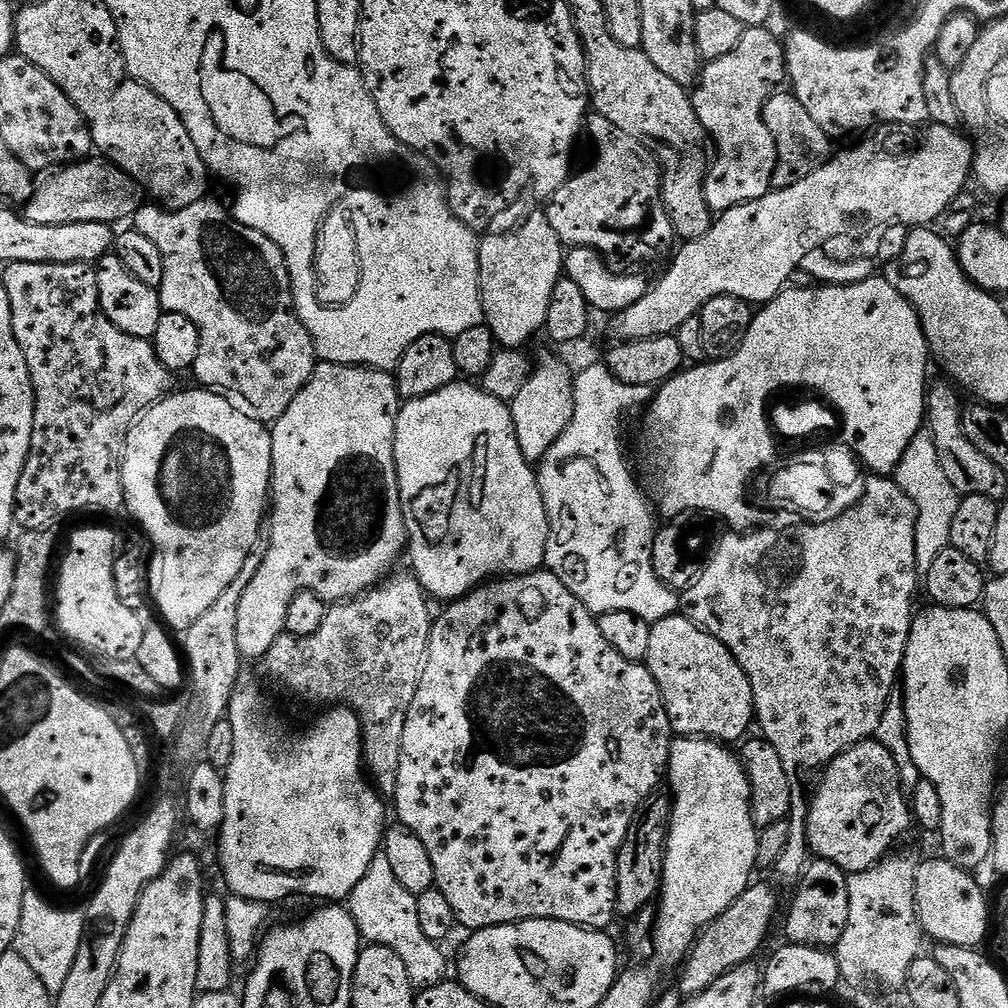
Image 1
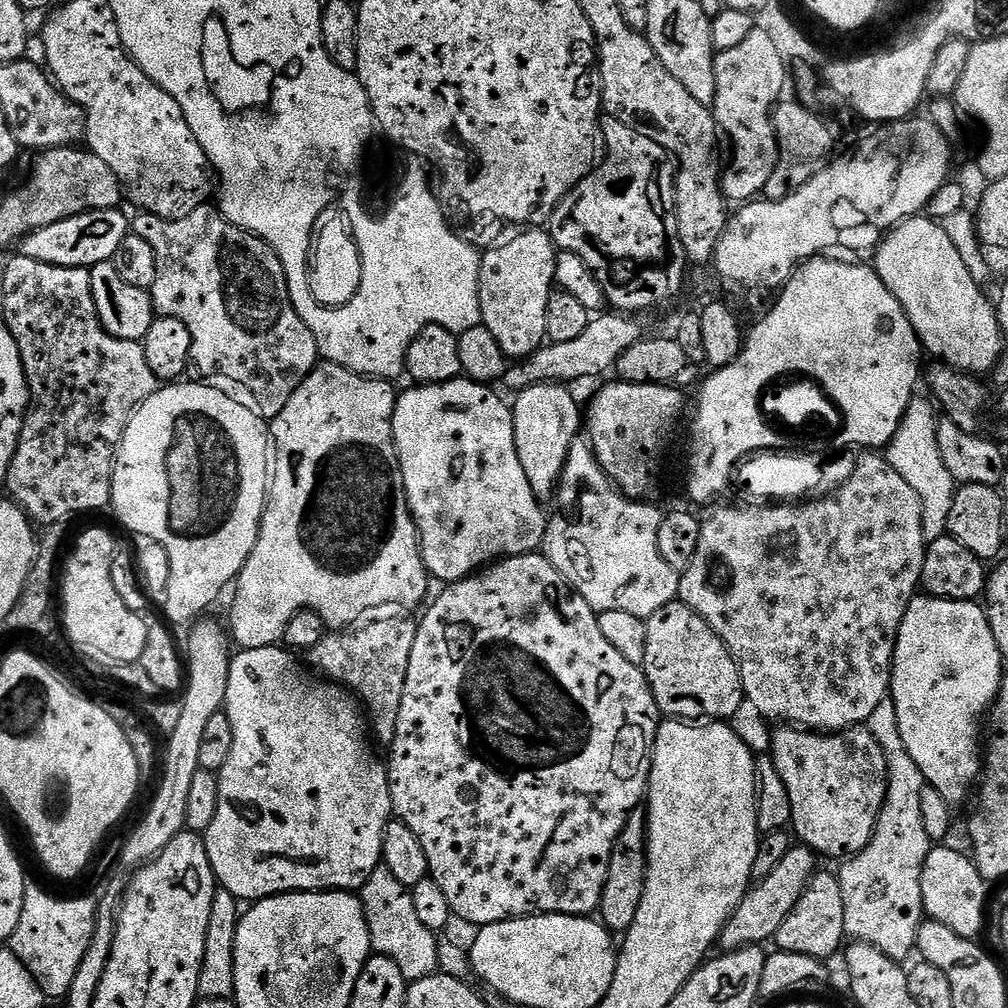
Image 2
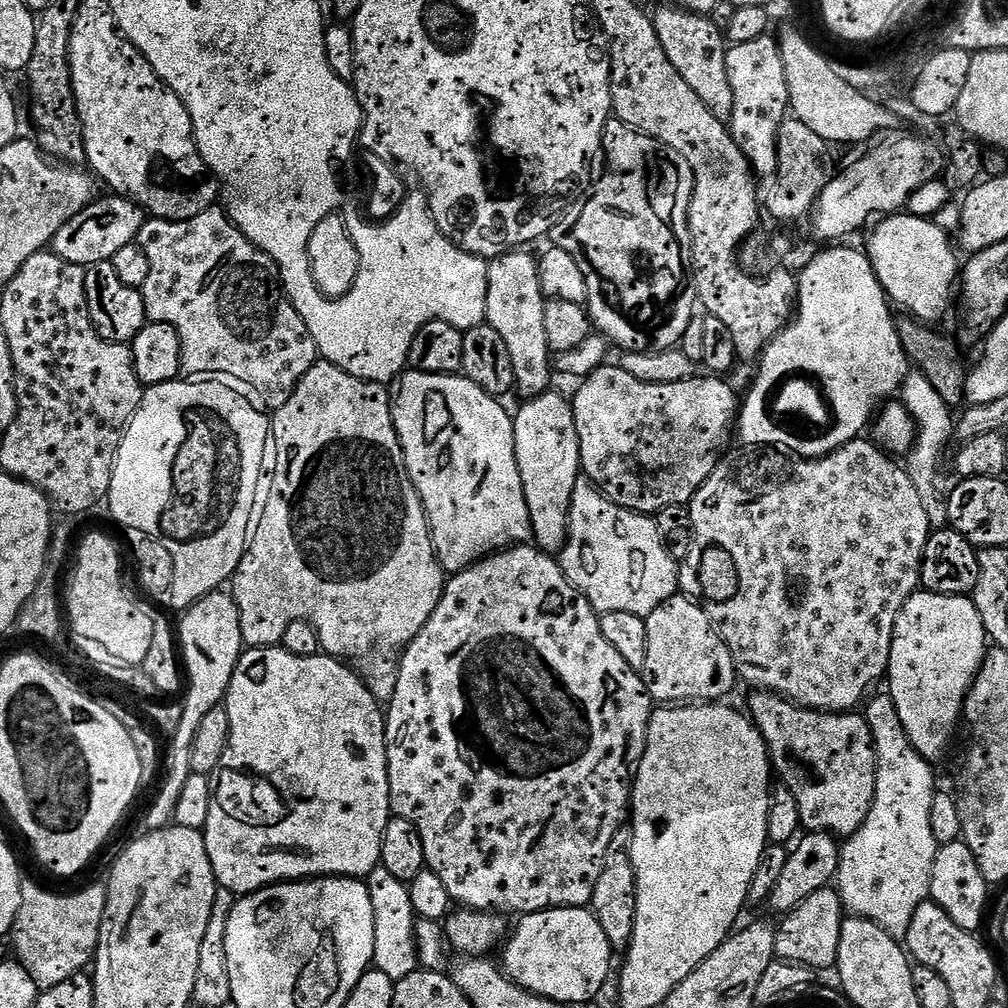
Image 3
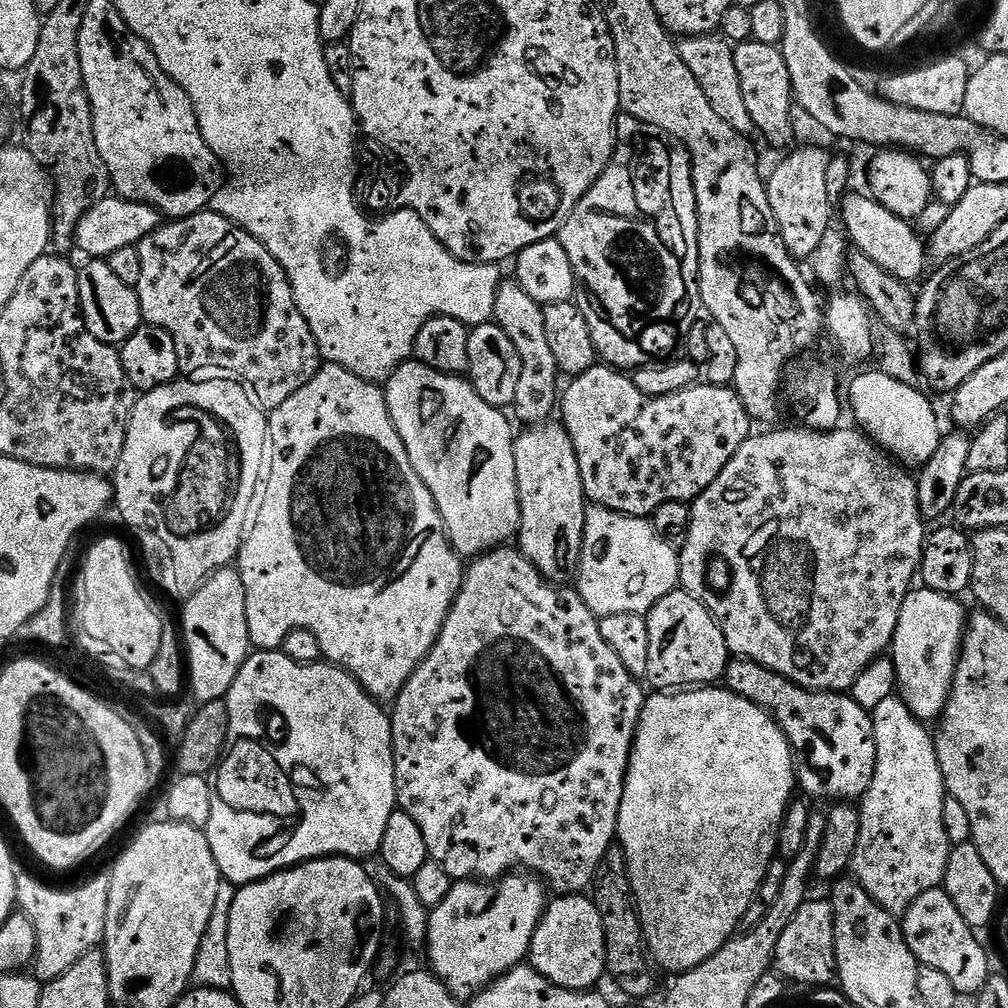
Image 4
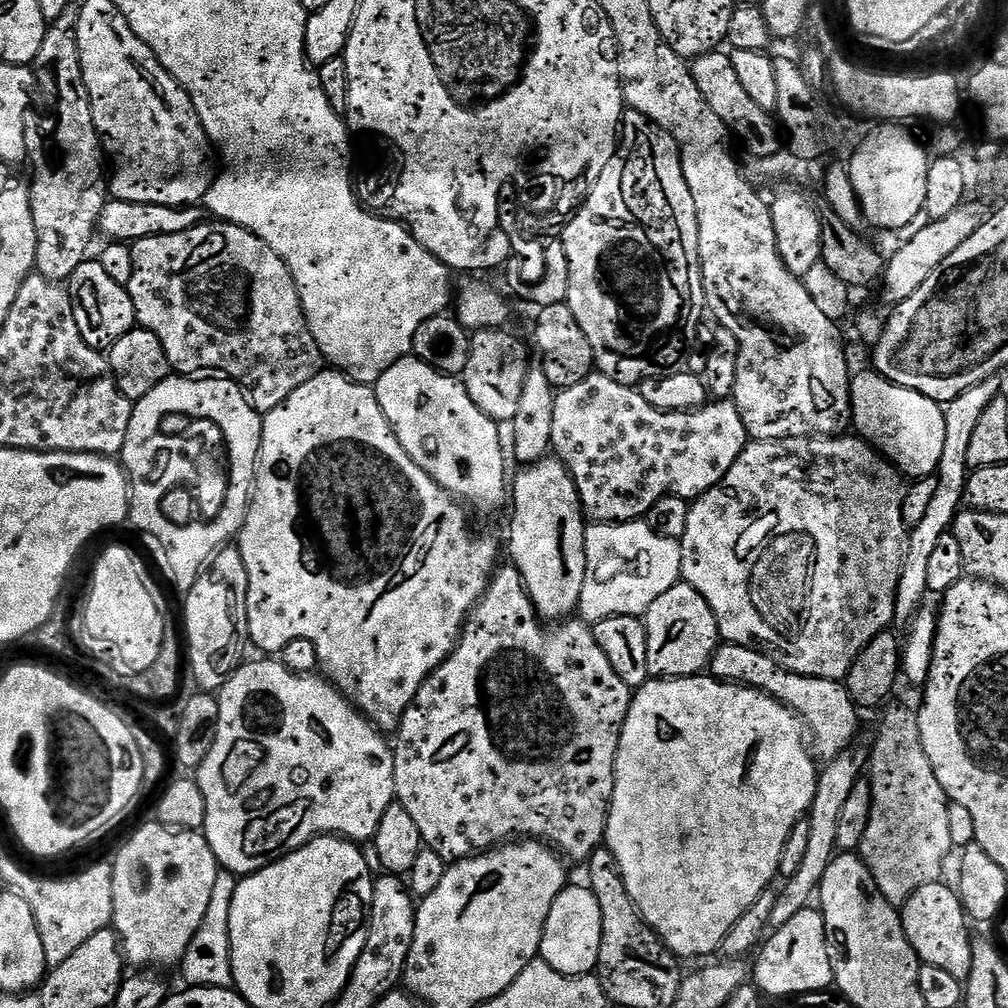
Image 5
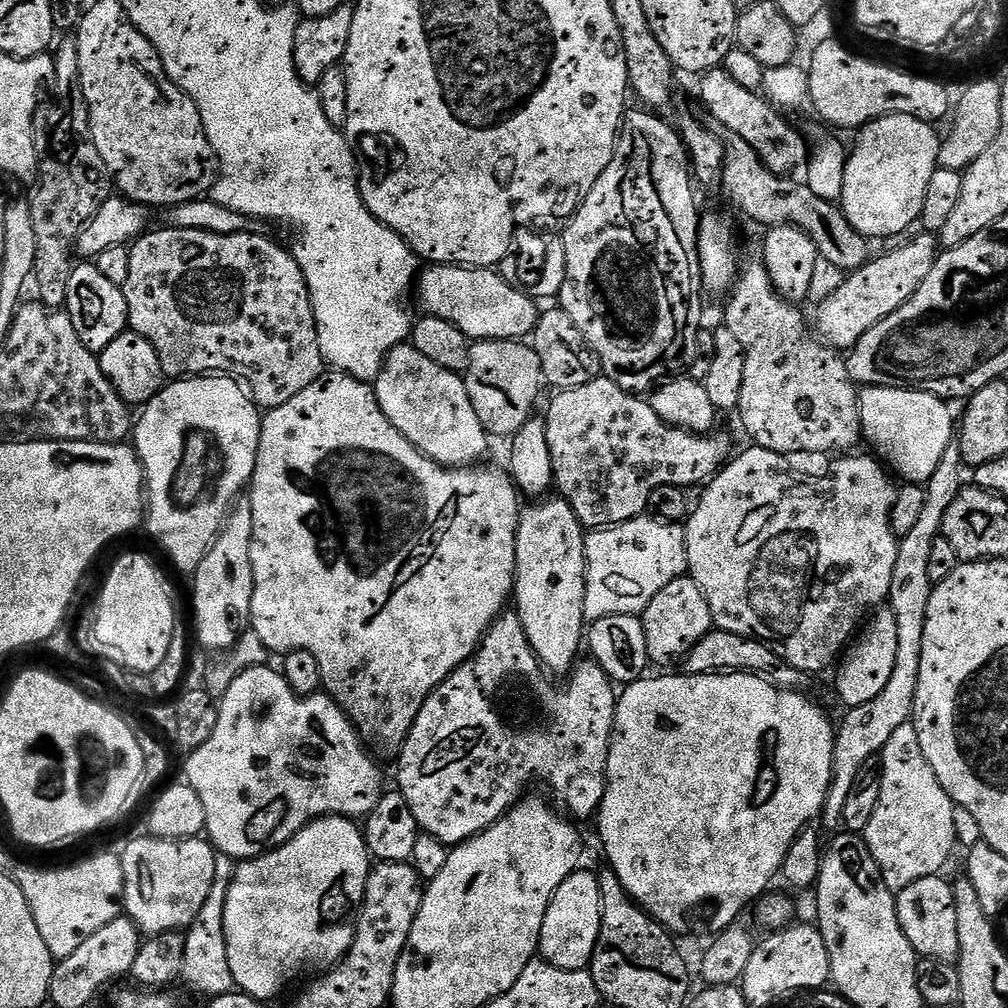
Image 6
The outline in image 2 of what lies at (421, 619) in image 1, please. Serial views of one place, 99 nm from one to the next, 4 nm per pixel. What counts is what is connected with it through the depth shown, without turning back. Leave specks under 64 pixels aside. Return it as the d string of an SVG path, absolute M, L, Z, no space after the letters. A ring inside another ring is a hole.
M400 606L374 608L355 624L329 631L310 653L311 667L317 673L325 672L320 674L359 697L375 739L380 739L384 746L391 746L398 730L398 710L402 710L402 694L406 686L406 670L410 666L410 650L414 650L416 625L417 621L411 620Z

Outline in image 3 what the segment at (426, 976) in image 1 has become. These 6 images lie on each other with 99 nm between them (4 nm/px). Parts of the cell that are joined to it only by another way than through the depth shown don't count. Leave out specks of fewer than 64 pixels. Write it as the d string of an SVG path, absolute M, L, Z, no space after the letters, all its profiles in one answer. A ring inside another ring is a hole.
M383 866L375 868L366 877L370 890L370 902L374 906L374 958L375 971L386 974L393 982L414 974L421 967L420 948L416 944L416 921L414 905L410 902L410 890L390 870Z

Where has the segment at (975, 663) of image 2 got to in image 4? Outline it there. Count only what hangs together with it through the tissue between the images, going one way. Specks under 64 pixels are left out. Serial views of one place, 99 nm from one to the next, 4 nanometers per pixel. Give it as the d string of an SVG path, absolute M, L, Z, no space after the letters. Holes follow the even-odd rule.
M920 586L909 592L898 614L898 626L890 645L890 658L896 671L898 695L918 719L939 721L952 689L952 678L964 642L966 611L955 596L938 594Z

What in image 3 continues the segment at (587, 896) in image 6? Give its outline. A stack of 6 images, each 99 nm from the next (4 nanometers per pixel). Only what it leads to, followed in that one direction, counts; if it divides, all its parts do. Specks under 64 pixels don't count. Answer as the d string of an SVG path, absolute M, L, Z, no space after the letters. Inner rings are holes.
M547 908L545 912L521 915L519 920L520 925L513 932L511 929L502 948L502 953L504 952L502 971L515 984L534 993L535 996L562 1002L565 1006L588 1004L603 990L604 983L612 972L614 949L610 946L602 926L598 926L598 918L594 913L588 908Z

